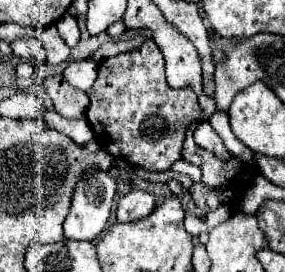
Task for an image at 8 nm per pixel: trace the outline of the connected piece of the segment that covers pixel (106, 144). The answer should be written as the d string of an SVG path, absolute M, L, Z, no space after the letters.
M153 41L135 51L103 59L89 99L87 121L101 149L109 151L115 159L149 171L169 171L181 159L187 127L203 115L197 93L191 87L173 89L167 85L163 55Z

